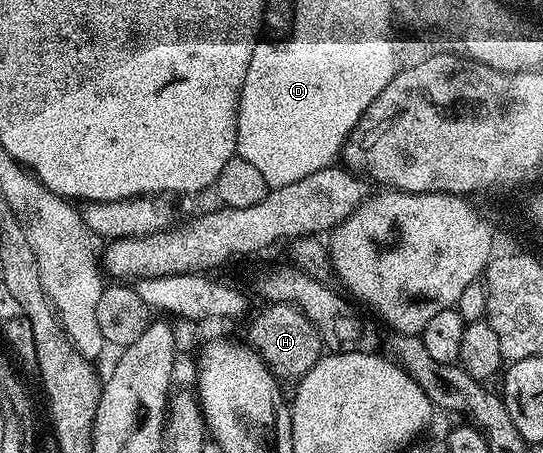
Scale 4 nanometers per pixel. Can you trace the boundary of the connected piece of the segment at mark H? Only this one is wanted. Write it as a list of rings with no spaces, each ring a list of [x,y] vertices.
[[[268,302],[267,307],[263,307],[251,319],[251,324],[247,327],[246,342],[254,348],[260,357],[267,363],[267,368],[280,380],[292,379],[298,381],[303,378],[303,374],[313,369],[315,362],[324,354],[325,344],[319,335],[319,328],[309,321],[309,317],[299,307],[294,307],[291,303]]]

